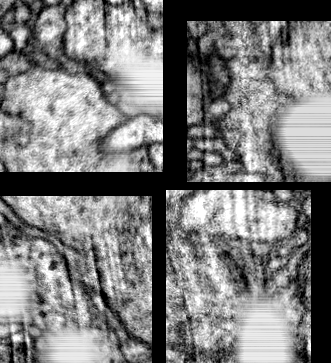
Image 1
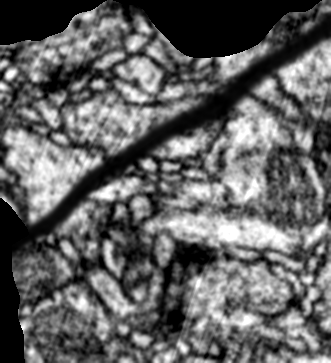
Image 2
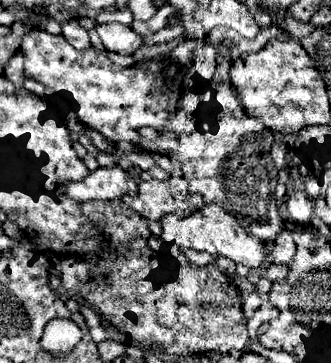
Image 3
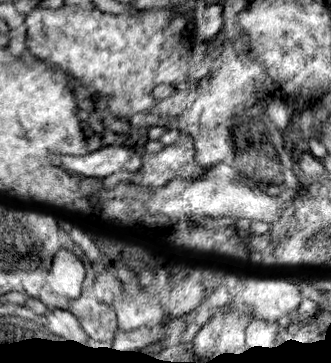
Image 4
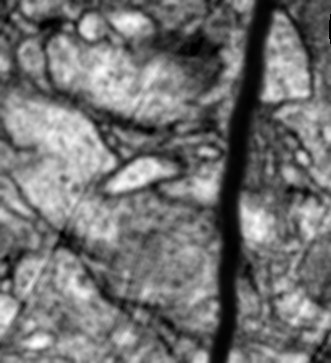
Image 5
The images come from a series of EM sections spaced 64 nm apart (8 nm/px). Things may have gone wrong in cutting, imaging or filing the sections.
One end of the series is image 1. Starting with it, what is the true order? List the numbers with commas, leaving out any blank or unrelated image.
1, 5, 3, 4, 2

